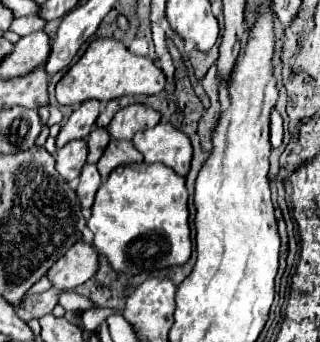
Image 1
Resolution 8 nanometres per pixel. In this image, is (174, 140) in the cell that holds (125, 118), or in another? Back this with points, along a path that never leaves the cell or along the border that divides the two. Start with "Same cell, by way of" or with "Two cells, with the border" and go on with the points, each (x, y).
Two cells, with the border (131, 141), (134, 138), (134, 135), (138, 134), (138, 131), (154, 128), (156, 125), (158, 125), (158, 123), (161, 122)

